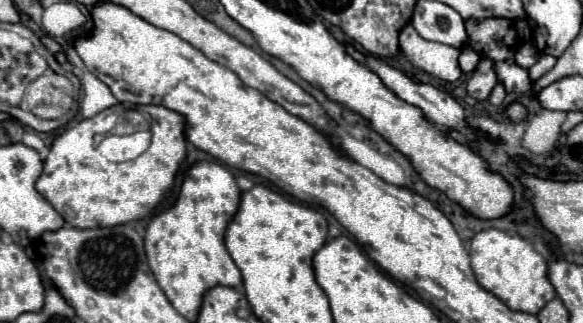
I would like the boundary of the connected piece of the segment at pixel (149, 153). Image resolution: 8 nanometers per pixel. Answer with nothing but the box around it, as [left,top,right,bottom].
[37,106,187,230]

